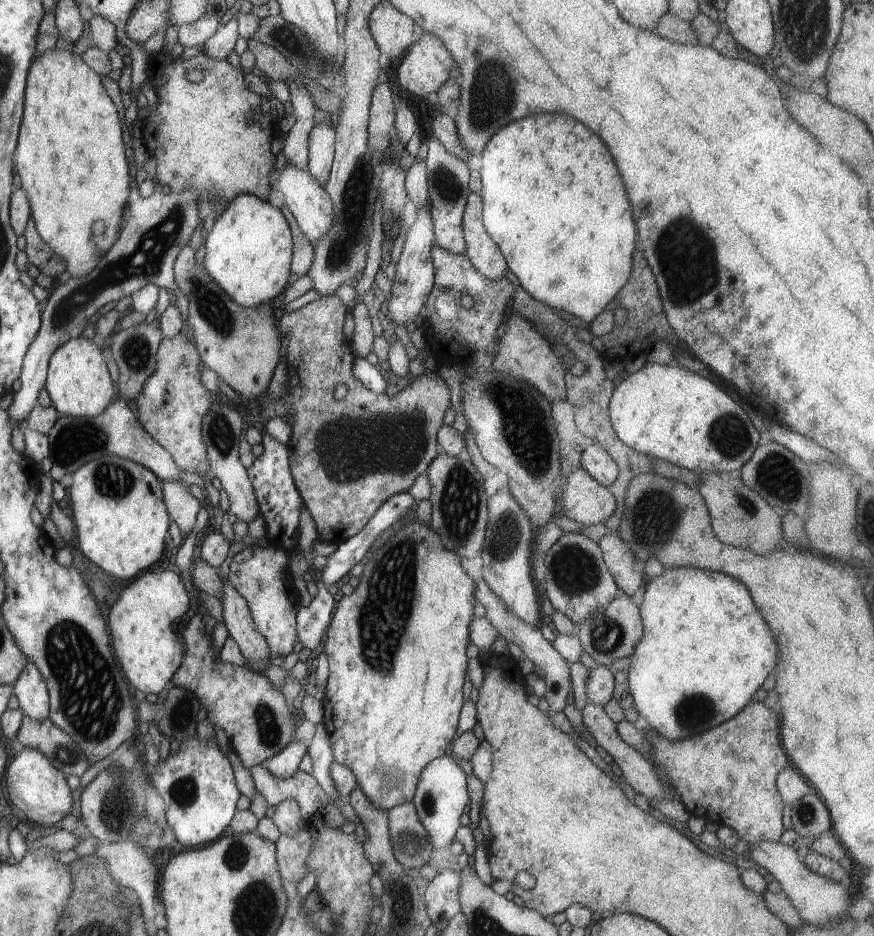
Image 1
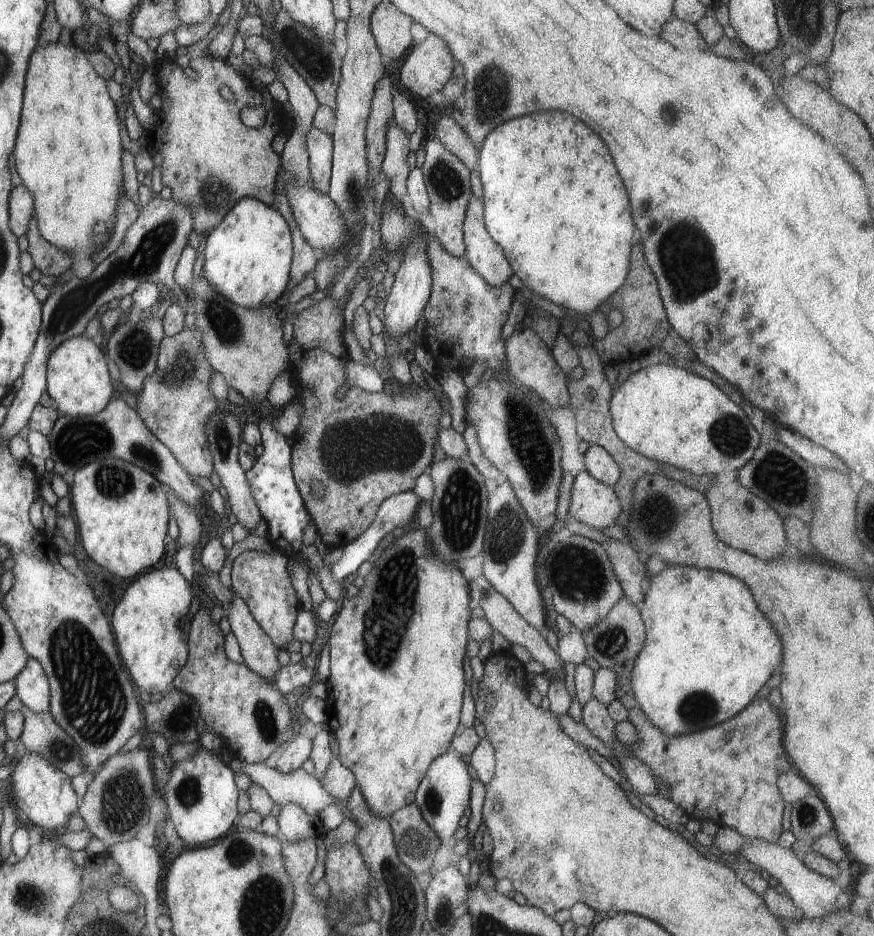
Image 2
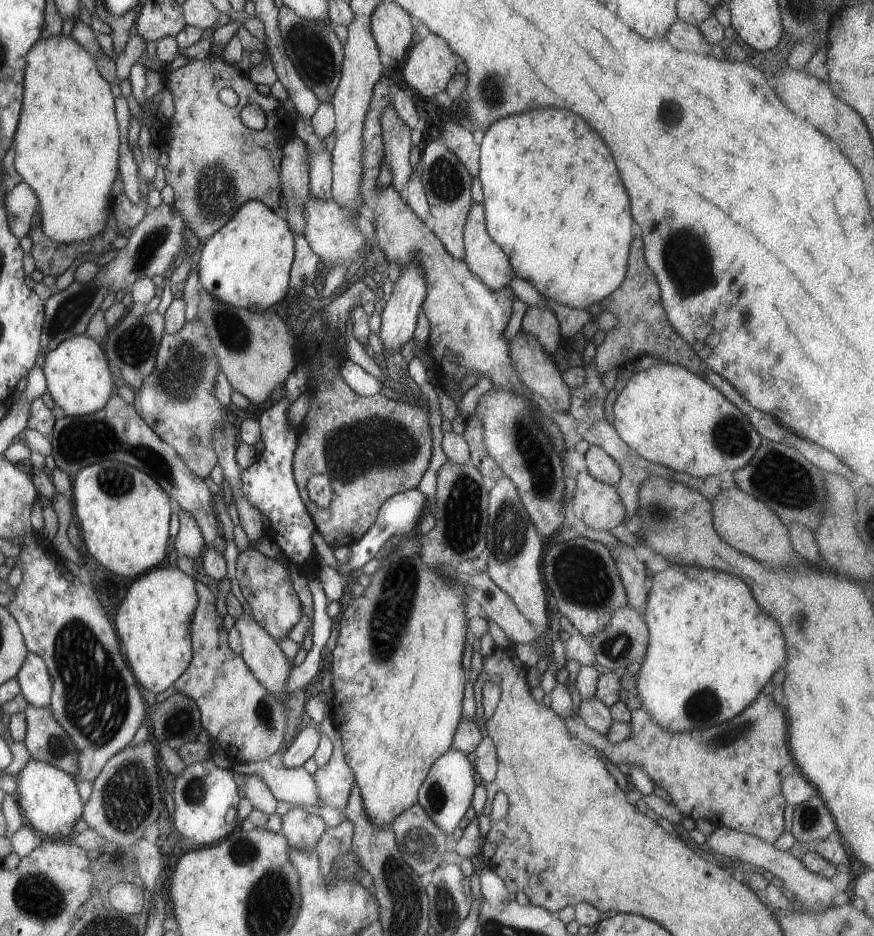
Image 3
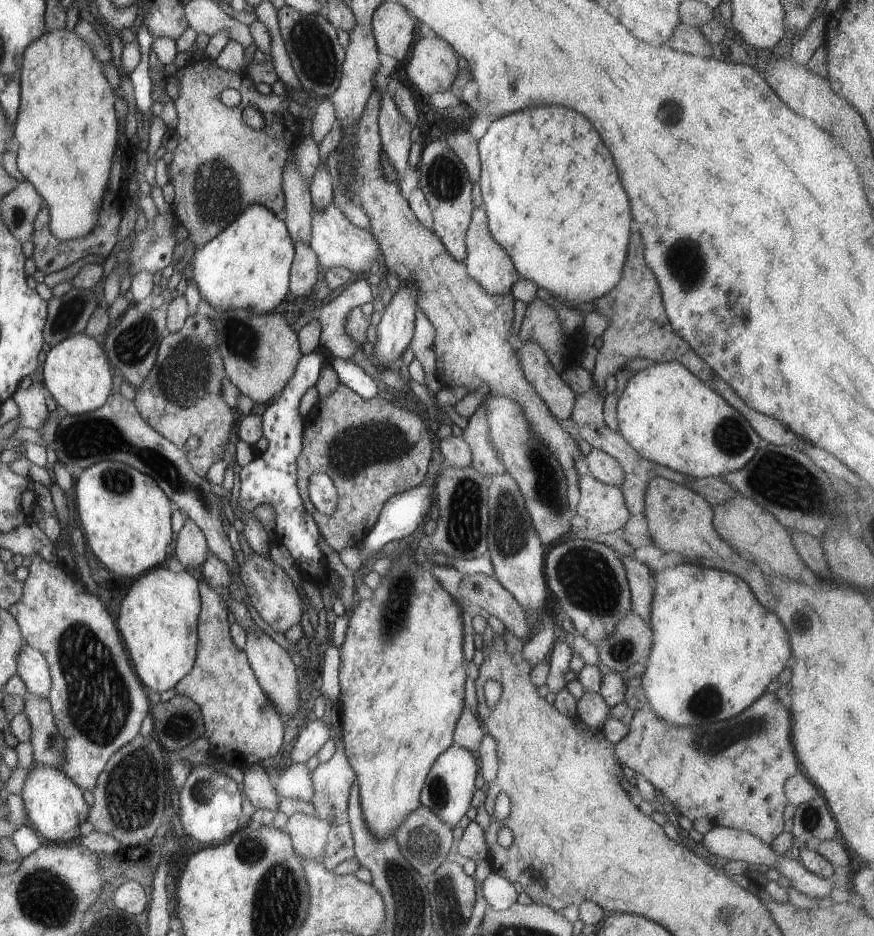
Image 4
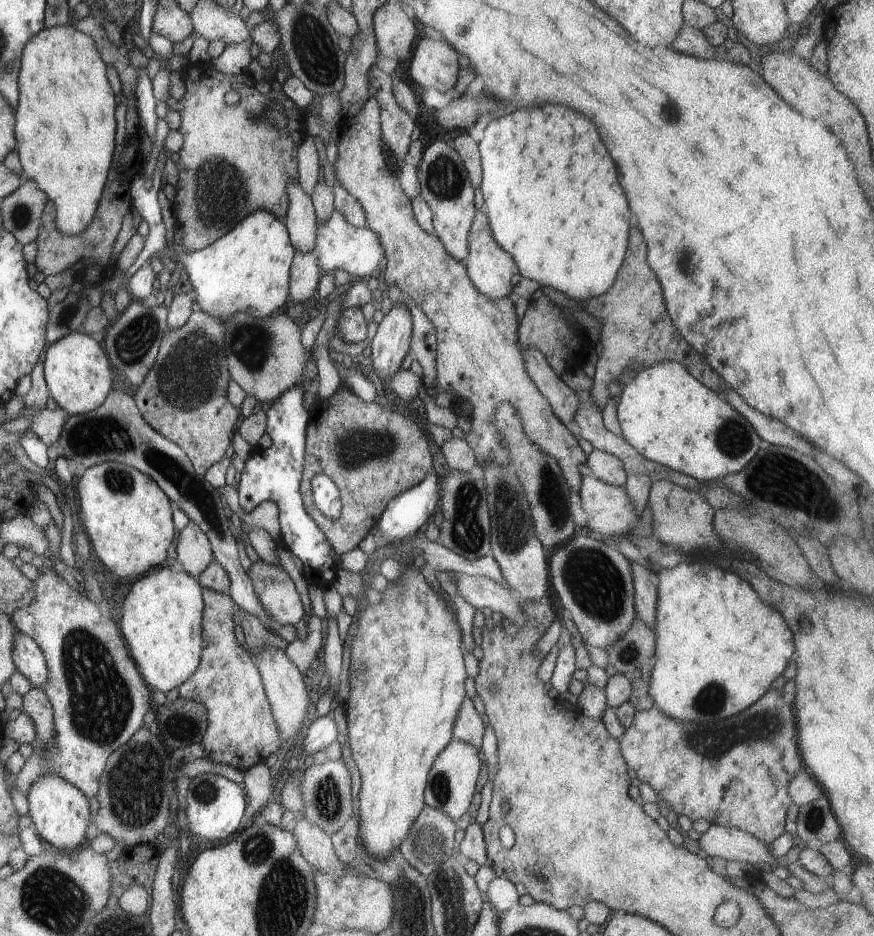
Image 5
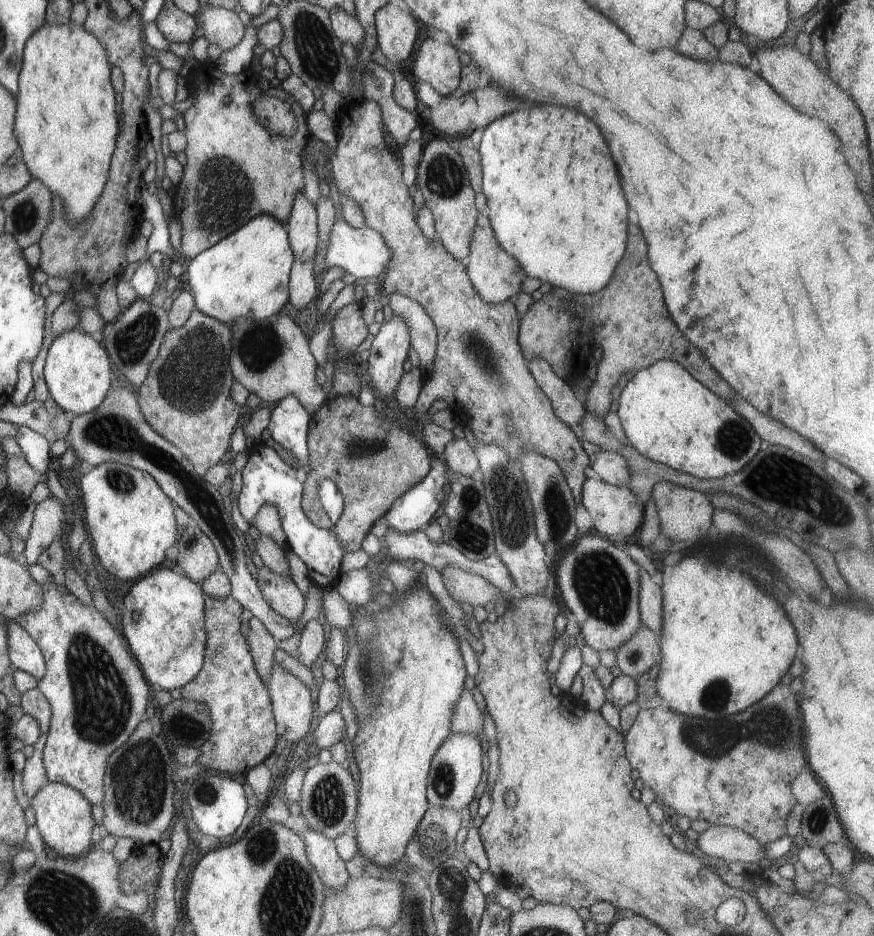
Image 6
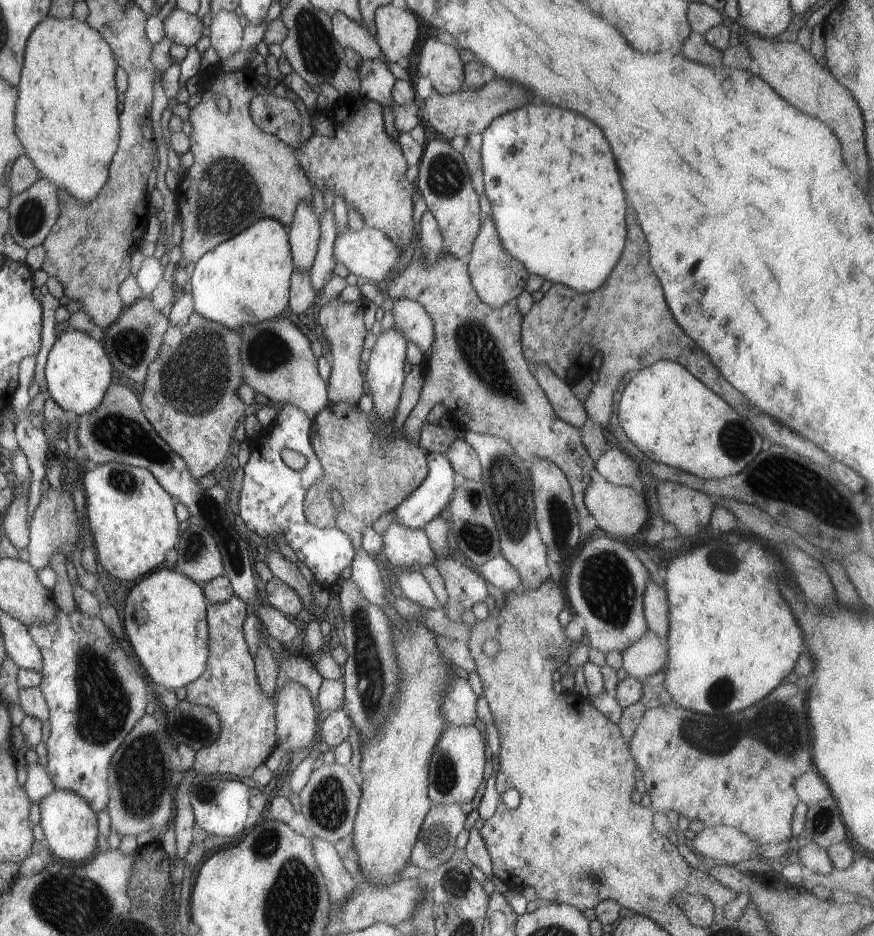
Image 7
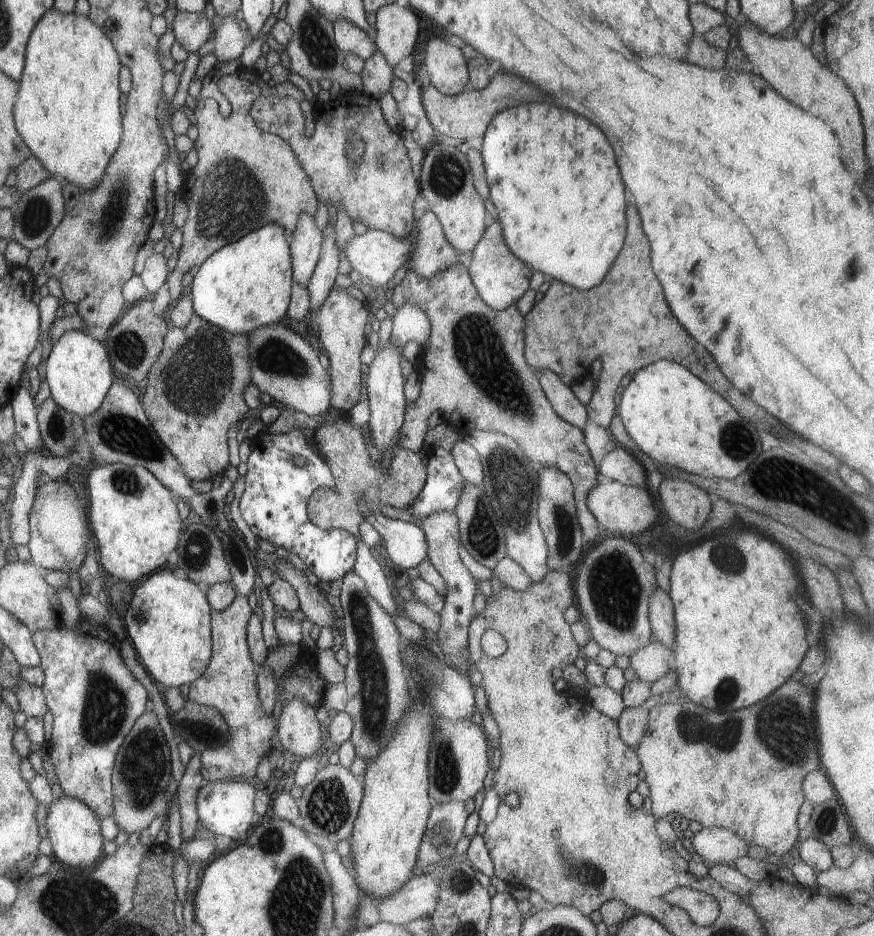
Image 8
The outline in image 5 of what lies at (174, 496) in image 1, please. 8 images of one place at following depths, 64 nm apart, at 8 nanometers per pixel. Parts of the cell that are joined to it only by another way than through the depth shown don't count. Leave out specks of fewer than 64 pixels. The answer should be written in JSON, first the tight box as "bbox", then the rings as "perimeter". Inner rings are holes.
{"bbox":[176,522,213,578],"perimeter":[[[188,522],[177,536],[176,560],[189,576],[197,578],[213,560],[207,536],[197,524]]]}

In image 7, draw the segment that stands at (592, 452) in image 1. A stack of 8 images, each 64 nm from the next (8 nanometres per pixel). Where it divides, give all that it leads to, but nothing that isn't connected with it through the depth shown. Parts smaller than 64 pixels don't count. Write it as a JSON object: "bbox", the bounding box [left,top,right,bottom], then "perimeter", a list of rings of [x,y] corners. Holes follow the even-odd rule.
{"bbox":[594,448,638,487],"perimeter":[[[610,448],[594,463],[594,468],[607,482],[621,487],[635,486],[638,474],[637,462],[624,450]]]}

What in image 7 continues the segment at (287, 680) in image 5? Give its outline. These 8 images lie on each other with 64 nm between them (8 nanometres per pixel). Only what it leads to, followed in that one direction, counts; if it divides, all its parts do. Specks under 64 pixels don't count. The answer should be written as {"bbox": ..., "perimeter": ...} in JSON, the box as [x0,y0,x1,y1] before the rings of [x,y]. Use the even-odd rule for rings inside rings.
{"bbox":[275,682,317,752],"perimeter":[[[287,682],[275,692],[275,744],[289,752],[312,746],[317,740],[315,710],[307,687]]]}

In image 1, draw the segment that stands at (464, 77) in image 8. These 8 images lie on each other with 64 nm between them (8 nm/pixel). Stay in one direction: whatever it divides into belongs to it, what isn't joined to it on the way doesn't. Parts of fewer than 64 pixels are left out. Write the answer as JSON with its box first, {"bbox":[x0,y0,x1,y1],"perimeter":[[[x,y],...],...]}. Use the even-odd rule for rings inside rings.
{"bbox":[397,32,453,97],"perimeter":[[[423,32],[419,40],[406,48],[397,66],[397,82],[402,90],[425,97],[436,90],[449,77],[453,59],[437,36]]]}

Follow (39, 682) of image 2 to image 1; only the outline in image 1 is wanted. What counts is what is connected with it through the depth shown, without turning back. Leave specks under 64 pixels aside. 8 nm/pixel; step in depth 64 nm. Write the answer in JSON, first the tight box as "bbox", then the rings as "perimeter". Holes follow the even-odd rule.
{"bbox":[12,663,48,722],"perimeter":[[[27,663],[20,676],[12,683],[12,688],[23,715],[35,722],[48,718],[48,692],[45,680],[34,664]]]}

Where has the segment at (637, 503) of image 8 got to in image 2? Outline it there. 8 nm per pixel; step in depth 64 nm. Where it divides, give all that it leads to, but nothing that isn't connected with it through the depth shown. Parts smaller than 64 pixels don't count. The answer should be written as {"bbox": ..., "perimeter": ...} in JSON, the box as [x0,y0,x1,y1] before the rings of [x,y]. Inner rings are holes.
{"bbox":[567,470,621,529],"perimeter":[[[586,470],[573,476],[569,494],[567,517],[594,529],[613,526],[621,512],[613,486],[597,482]]]}

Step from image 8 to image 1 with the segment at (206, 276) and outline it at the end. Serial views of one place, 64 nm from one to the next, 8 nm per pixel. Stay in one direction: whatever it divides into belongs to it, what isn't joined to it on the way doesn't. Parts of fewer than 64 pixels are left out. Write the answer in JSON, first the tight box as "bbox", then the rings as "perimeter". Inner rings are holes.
{"bbox":[202,194,292,306],"perimeter":[[[252,194],[235,196],[213,221],[204,243],[202,265],[205,272],[237,304],[257,306],[272,300],[287,286],[292,236],[283,213],[273,200],[259,200]]]}

